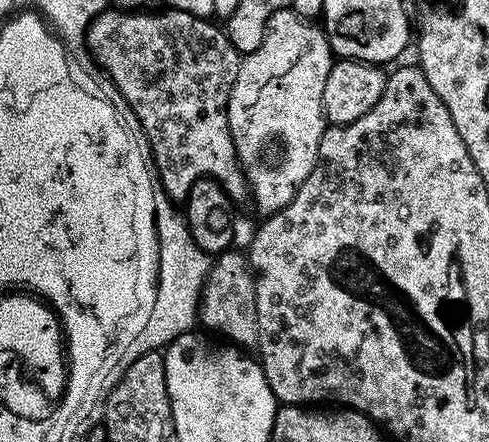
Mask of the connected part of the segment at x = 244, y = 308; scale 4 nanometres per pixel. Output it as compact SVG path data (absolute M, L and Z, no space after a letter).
M229 250L221 252L212 260L212 268L204 283L200 295L201 325L209 328L209 333L217 332L217 337L231 342L236 346L255 345L258 338L256 325L256 303L254 302L254 282L252 281L252 267L248 264L248 257L243 251Z

